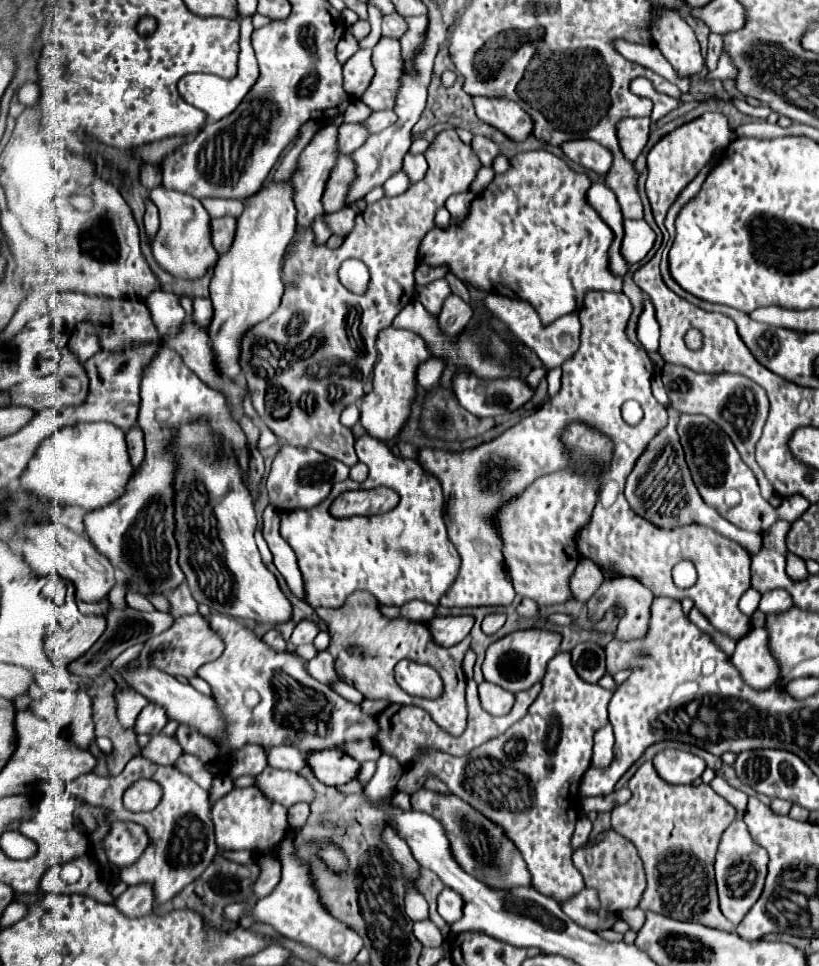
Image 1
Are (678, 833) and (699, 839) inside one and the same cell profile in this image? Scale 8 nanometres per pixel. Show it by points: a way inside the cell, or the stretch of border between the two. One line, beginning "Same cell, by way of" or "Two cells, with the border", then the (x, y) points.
Same cell, by way of (692, 834)

